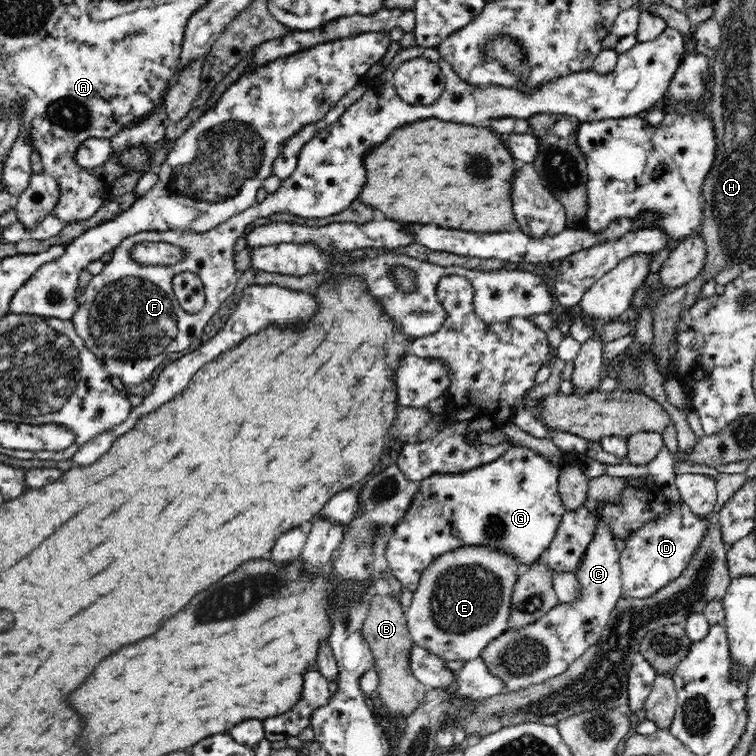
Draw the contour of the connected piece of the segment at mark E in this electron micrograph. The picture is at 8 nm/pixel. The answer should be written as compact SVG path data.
M462 544L456 550L444 552L420 574L416 590L405 617L410 636L419 647L429 650L444 662L468 662L480 656L484 647L509 628L511 600L518 580L519 560L506 547L494 544Z

